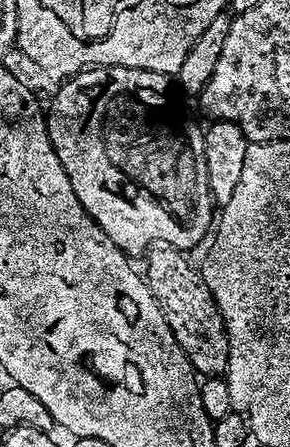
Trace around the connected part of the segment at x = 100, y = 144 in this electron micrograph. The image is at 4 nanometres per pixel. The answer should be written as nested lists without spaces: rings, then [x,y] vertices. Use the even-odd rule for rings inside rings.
[[[92,66],[82,70],[80,74],[66,79],[60,86],[63,87],[56,92],[51,107],[48,105],[45,110],[49,140],[57,152],[57,160],[61,160],[61,168],[65,168],[65,176],[69,176],[69,184],[73,184],[73,192],[77,196],[77,200],[83,205],[88,216],[99,225],[101,232],[105,232],[105,236],[109,236],[109,240],[113,240],[113,244],[128,256],[146,255],[148,250],[160,244],[170,246],[172,250],[191,252],[191,249],[203,237],[206,239],[212,233],[217,206],[209,188],[209,172],[203,147],[204,131],[201,126],[199,130],[197,123],[190,122],[183,115],[182,108],[175,103],[175,98],[171,95],[172,79],[165,74],[148,70],[134,70],[124,66]]]

